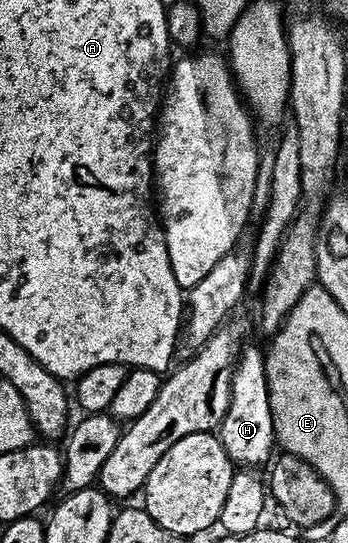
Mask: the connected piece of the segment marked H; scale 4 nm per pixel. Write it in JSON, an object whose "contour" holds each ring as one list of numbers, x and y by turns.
{"contour":[[243,346,239,350,238,358,234,361,230,404,216,434,218,440,224,445,231,463,246,469,258,469,261,463,266,465,271,462,276,451,276,436,263,348]]}

